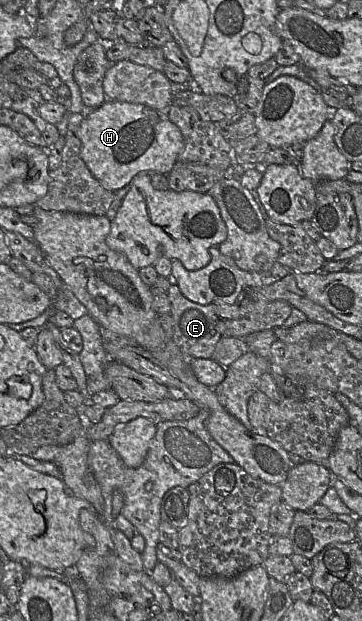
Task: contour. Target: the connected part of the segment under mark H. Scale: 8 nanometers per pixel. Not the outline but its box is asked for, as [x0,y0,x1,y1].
[79,100,184,191]

